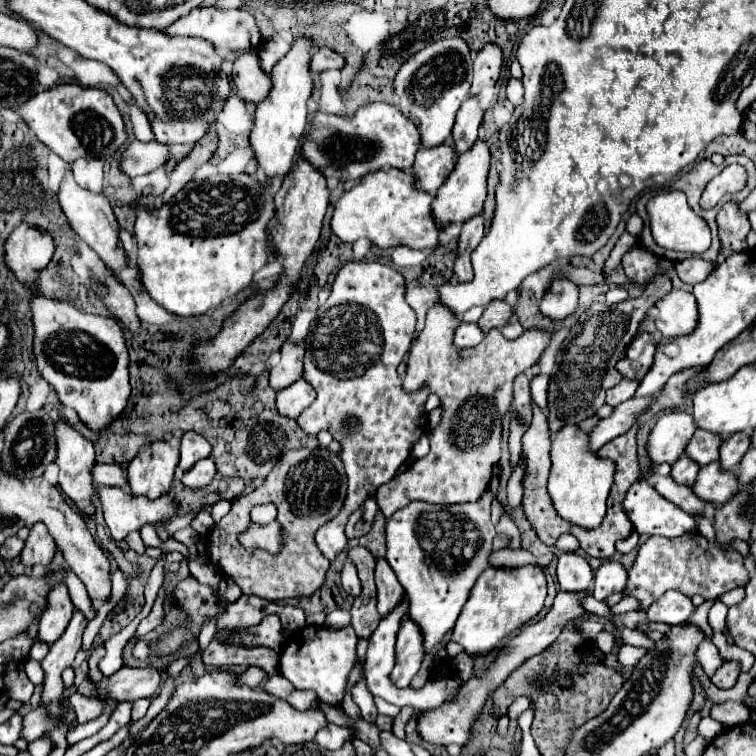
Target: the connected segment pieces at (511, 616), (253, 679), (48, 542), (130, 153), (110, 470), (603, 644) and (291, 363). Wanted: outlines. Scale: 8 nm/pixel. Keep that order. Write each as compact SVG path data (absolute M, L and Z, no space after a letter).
M533 564L521 568L489 568L473 586L471 596L453 628L451 640L463 646L469 656L487 656L505 640L505 636L521 630L529 620L533 620L543 610L545 598L547 582L541 568Z
M247 668L241 676L239 676L239 684L247 684L249 688L257 688L263 680L265 680L265 672L261 668Z
M35 524L31 528L31 534L25 542L25 548L19 560L23 566L49 566L55 552L57 552L57 546L49 536L47 528L43 524Z
M133 140L129 142L127 150L121 156L121 170L127 172L131 178L141 176L141 174L149 174L161 166L165 166L169 162L169 146L159 144L159 142L139 142Z
M95 464L91 472L99 486L129 486L127 472L119 464Z
M599 632L597 638L595 638L595 644L597 644L597 648L599 648L603 654L609 654L611 648L613 648L613 644L615 644L615 640L617 640L617 638L615 638L611 632Z
M285 340L279 350L279 362L271 368L271 388L281 390L293 384L303 376L303 356L305 356L305 342Z

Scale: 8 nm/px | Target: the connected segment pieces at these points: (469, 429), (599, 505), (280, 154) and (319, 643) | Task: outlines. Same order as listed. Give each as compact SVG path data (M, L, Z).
M437 302L427 312L425 328L409 350L403 388L411 392L427 382L429 390L441 398L445 412L441 426L431 434L431 452L377 490L377 502L385 518L391 518L391 514L415 500L431 504L479 500L491 480L491 468L499 460L501 418L513 398L513 380L531 370L555 336L555 332L531 328L519 338L507 340L501 330L491 330L479 346L461 350L453 344L453 332L459 323L449 308Z
M563 426L557 432L551 448L549 496L559 516L583 528L597 528L605 516L605 502L613 484L613 476L615 462L601 458L587 448L587 432L583 432L579 426Z
M307 36L295 38L287 56L283 56L271 70L273 88L269 96L257 104L255 128L249 140L259 166L265 170L269 178L285 176L291 170L293 158L299 150L299 140L307 130L307 100L311 98L313 92L311 62L309 62L311 50L313 50L311 38Z
M305 626L303 630L291 634L279 656L279 674L285 676L297 690L313 690L319 702L329 706L339 706L345 694L347 676L355 664L357 636L351 626L333 630L325 626Z

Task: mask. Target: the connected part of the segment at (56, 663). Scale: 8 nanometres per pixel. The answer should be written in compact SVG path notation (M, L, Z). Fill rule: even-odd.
M73 612L73 618L63 632L63 636L51 644L49 654L43 658L41 666L45 670L45 690L43 690L43 706L51 710L51 714L59 714L59 702L61 702L61 692L63 692L63 680L61 672L73 664L75 654L81 648L81 636L87 628L87 618L83 612Z

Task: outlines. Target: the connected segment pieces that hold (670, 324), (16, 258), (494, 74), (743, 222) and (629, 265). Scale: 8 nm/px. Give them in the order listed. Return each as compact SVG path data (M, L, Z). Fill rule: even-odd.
M673 290L665 298L661 298L655 308L655 324L663 338L687 336L695 330L699 312L695 296L691 292Z
M19 224L5 244L5 260L17 280L33 284L37 270L45 268L55 252L53 234L49 230Z
M485 44L475 58L473 64L473 86L471 86L471 96L479 94L481 88L493 86L499 76L501 76L501 66L503 66L503 50L497 44Z
M727 202L721 212L717 214L717 226L719 226L719 240L721 246L729 252L745 252L747 246L747 234L751 230L749 220L745 214L739 212L739 204Z
M635 246L631 252L627 252L623 256L621 264L623 264L623 270L629 276L629 280L643 284L643 282L647 282L647 278L651 278L657 272L657 268L655 268L657 260L659 258L655 254L651 254L649 250Z

